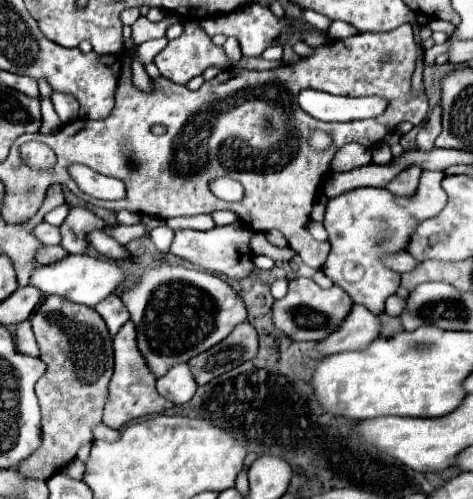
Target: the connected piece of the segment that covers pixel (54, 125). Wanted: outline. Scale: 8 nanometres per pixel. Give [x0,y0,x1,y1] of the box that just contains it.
[39,96,61,134]

